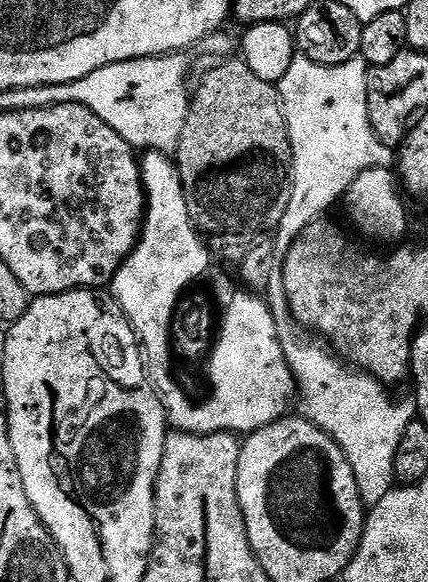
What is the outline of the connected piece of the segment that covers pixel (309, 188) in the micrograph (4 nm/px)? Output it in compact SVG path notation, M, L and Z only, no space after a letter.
M294 55L291 70L283 74L280 82L281 101L285 107L285 121L289 127L289 137L293 147L293 193L291 202L287 202L287 214L283 214L283 222L279 222L275 240L282 249L288 250L297 236L307 226L326 215L325 211L333 203L340 201L357 178L368 168L392 169L395 164L394 149L381 143L371 126L371 118L367 114L367 74L370 65L358 58L339 66L323 66L311 62L305 56Z

